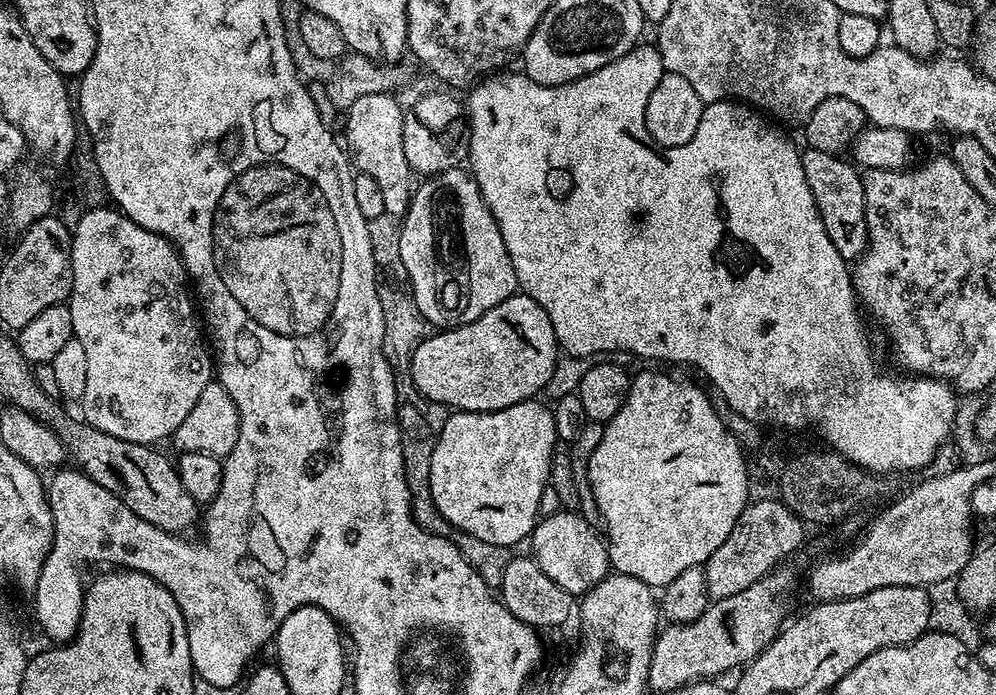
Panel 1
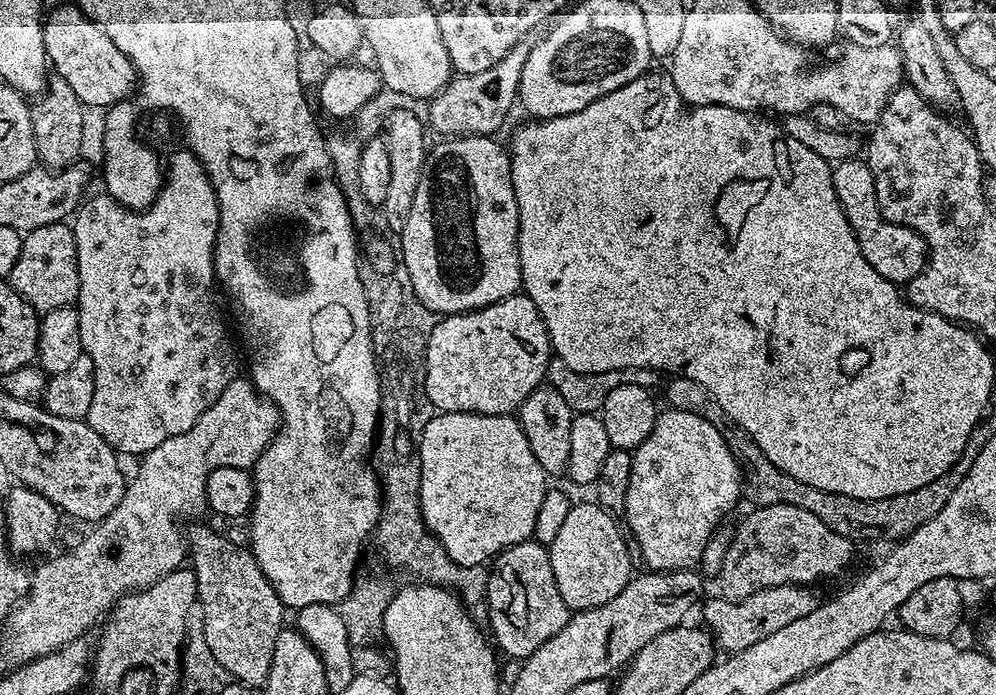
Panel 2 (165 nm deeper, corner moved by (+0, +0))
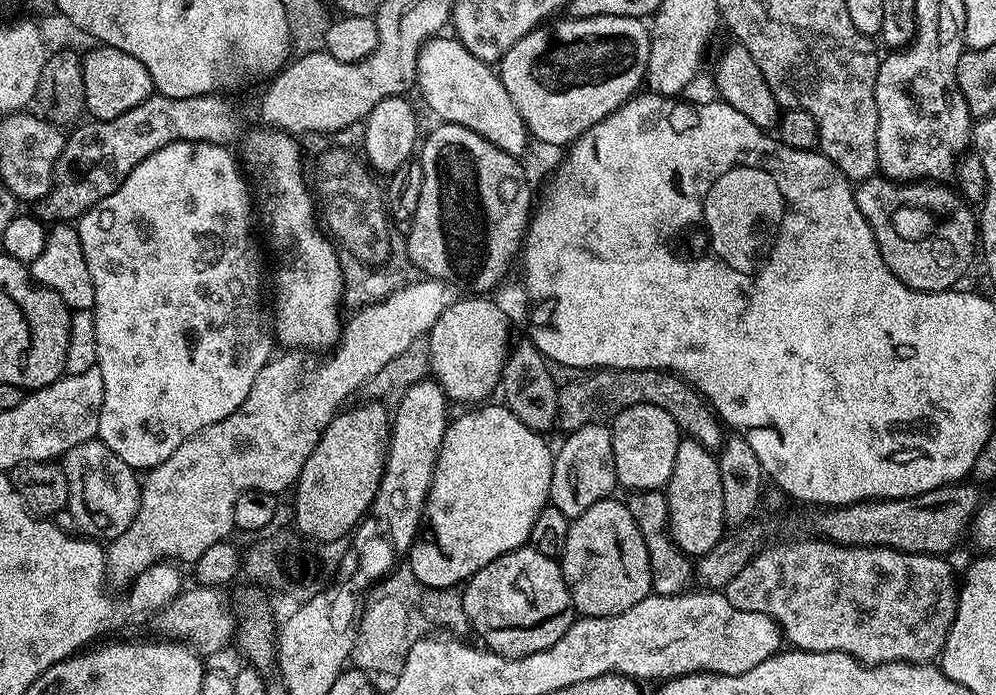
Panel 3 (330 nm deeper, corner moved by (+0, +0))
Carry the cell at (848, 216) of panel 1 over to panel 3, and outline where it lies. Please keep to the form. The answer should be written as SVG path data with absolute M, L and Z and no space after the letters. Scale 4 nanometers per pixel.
M877 174L859 181L854 191L858 210L862 210L886 266L907 288L946 292L959 285L956 283L978 256L978 220L951 187L940 182L897 182Z

